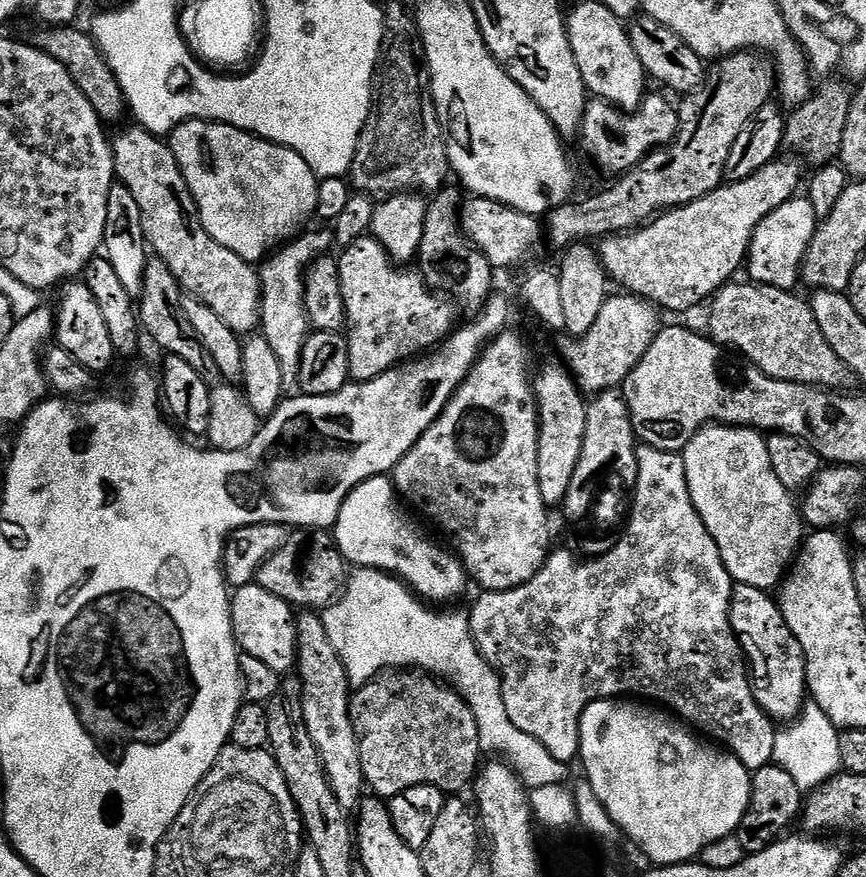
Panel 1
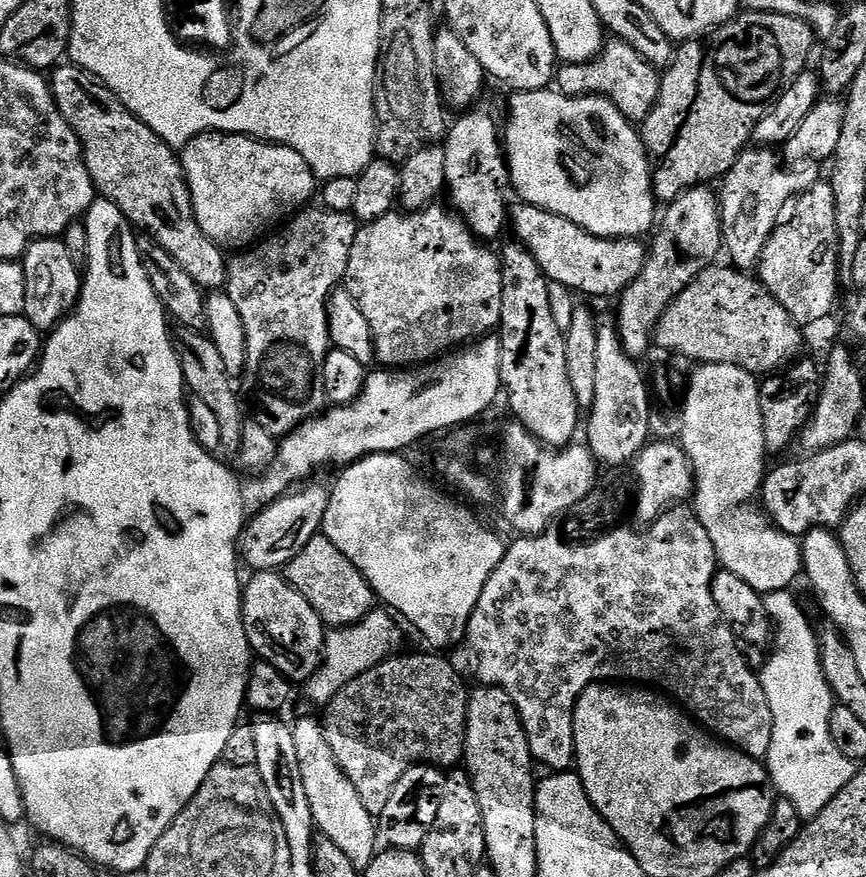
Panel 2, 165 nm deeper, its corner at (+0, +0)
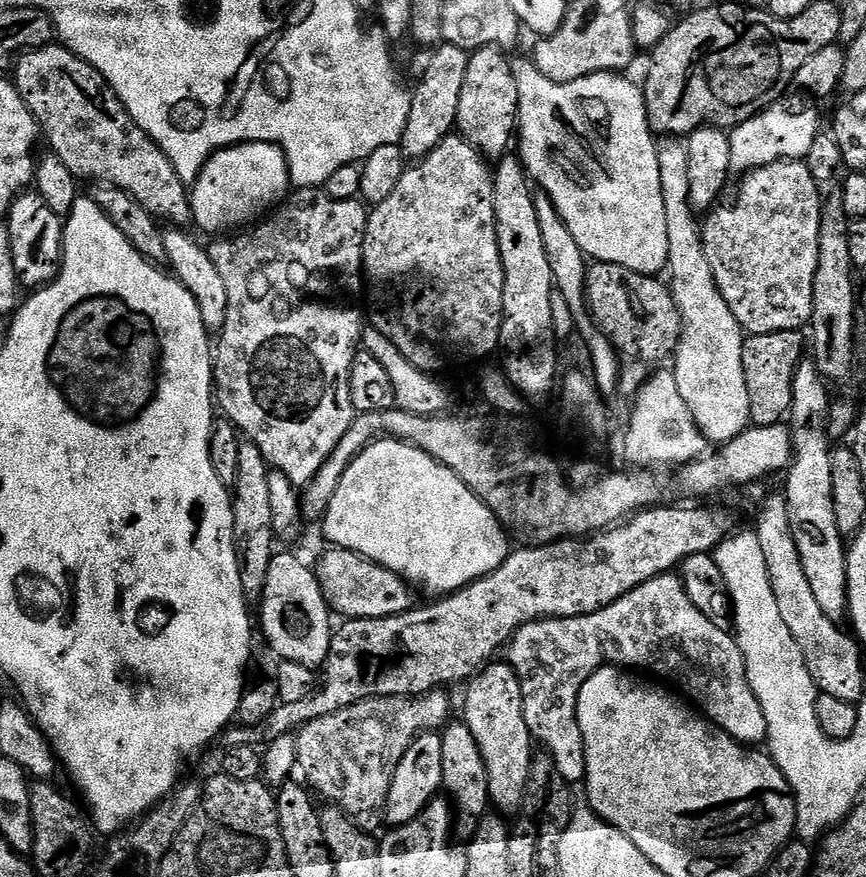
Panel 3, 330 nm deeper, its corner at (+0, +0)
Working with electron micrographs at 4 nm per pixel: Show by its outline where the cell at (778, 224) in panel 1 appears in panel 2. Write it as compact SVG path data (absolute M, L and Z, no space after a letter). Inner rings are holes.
M752 146L741 152L718 188L722 248L732 259L729 260L731 267L737 270L757 267L766 242L770 242L789 205L800 193L821 183L817 161L805 159L789 166L772 152L775 151L768 146Z

